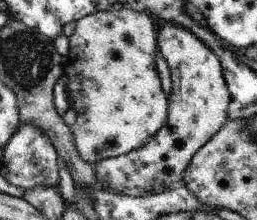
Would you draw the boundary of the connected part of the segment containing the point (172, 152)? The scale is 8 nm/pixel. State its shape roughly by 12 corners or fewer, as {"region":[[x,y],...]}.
{"region":[[159,28],[167,122],[141,148],[93,164],[130,197],[183,180],[229,121],[222,61],[191,30]]}

